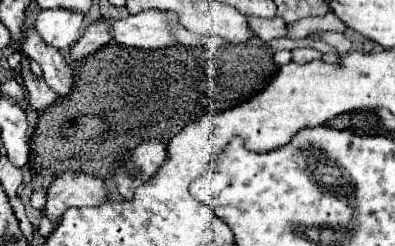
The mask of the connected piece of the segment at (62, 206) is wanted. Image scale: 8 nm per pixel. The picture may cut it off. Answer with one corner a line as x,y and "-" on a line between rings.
62,174
56,177
47,190
46,210
44,214
58,224
62,214
68,208
100,206
106,202
106,188
100,178
88,174

